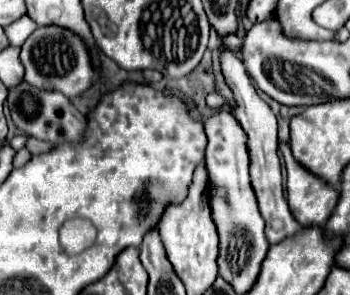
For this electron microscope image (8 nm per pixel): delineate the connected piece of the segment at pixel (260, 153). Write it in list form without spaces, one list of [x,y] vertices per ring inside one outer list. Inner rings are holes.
[[[222,45],[222,55],[220,55],[220,67],[222,67],[222,75],[226,85],[230,87],[232,95],[234,95],[234,107],[232,113],[236,117],[236,121],[242,125],[246,137],[248,137],[248,153],[250,153],[250,183],[254,187],[256,199],[258,199],[258,207],[260,213],[266,221],[266,237],[270,241],[270,245],[282,241],[288,235],[294,235],[300,229],[300,223],[294,219],[294,215],[288,209],[286,197],[284,197],[284,189],[282,189],[282,179],[280,179],[280,163],[278,163],[278,137],[276,137],[276,117],[272,113],[272,109],[268,107],[268,103],[264,103],[250,77],[244,71],[242,61],[238,59],[236,53],[232,53],[228,47]]]

